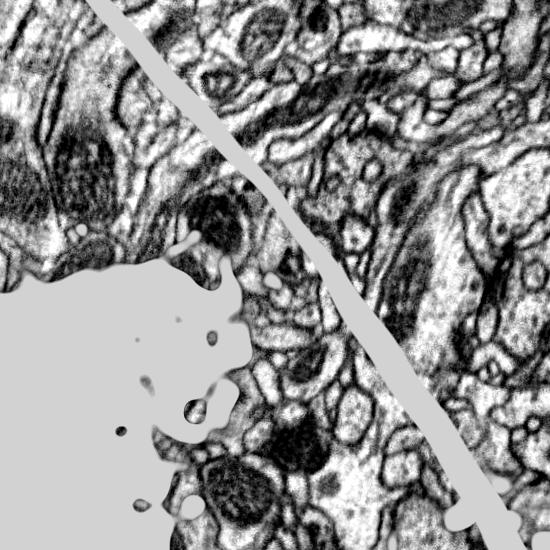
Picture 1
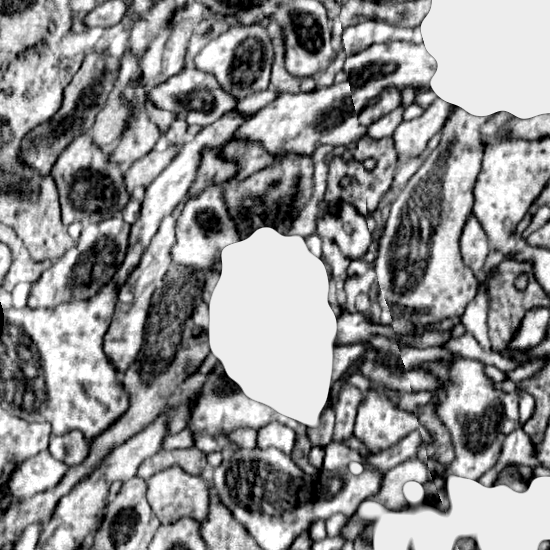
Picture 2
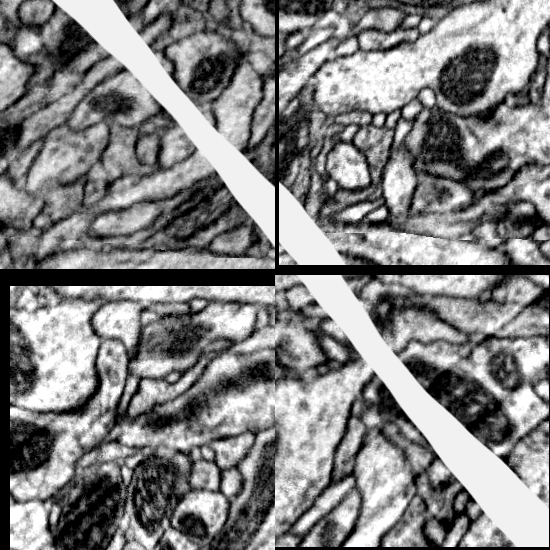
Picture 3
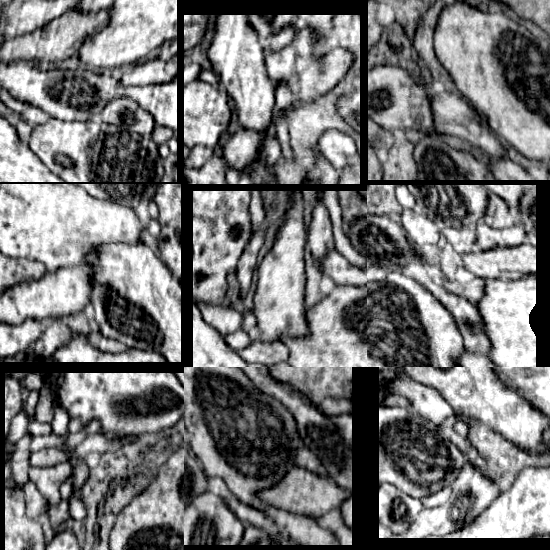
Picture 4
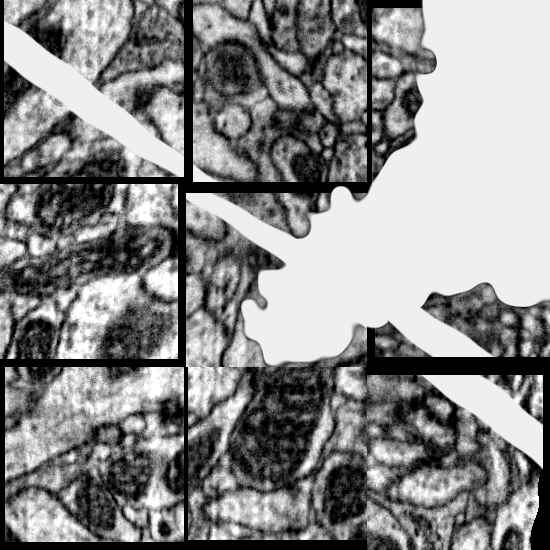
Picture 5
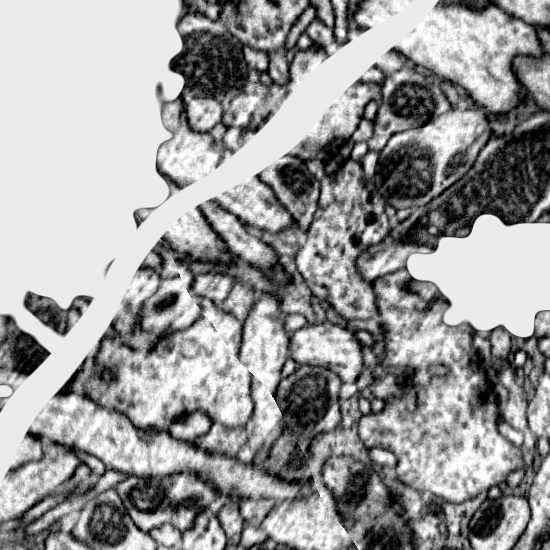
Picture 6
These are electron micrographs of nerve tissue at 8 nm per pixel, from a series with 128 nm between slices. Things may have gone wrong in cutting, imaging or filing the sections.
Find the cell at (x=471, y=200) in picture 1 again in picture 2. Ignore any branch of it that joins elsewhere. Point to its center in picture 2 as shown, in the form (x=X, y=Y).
(x=475, y=247)

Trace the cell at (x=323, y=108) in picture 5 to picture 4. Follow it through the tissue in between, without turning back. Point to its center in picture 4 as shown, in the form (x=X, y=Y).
(x=206, y=226)

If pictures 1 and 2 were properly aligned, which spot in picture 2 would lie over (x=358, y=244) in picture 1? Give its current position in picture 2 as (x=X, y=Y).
(x=360, y=256)

